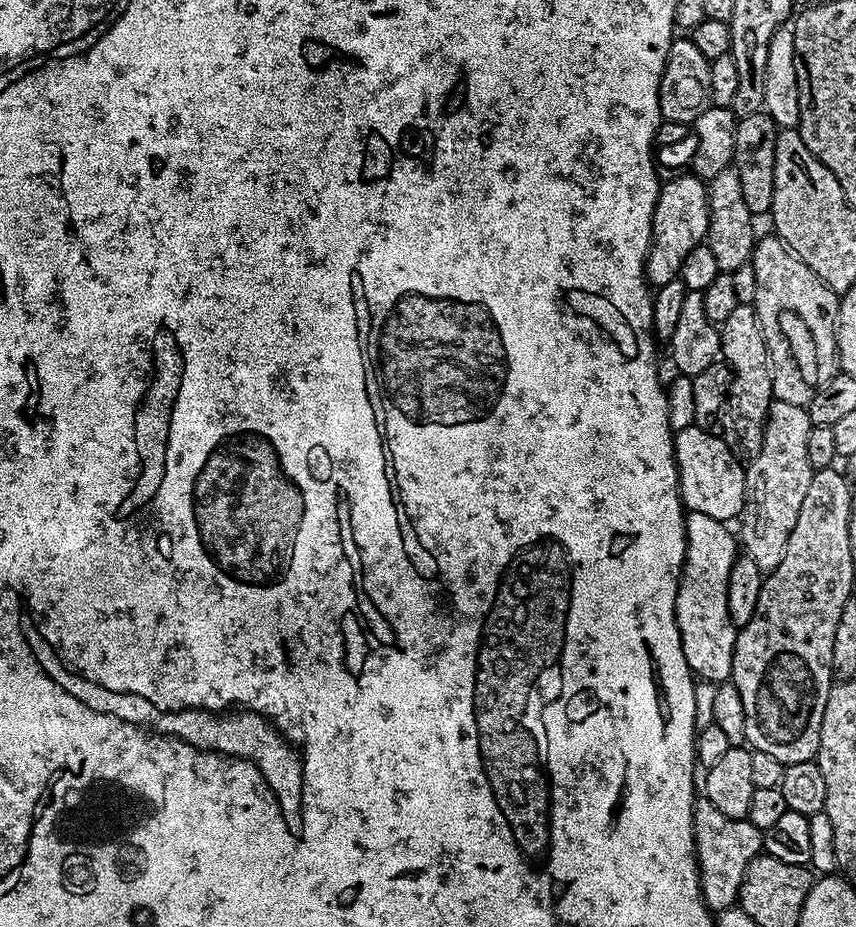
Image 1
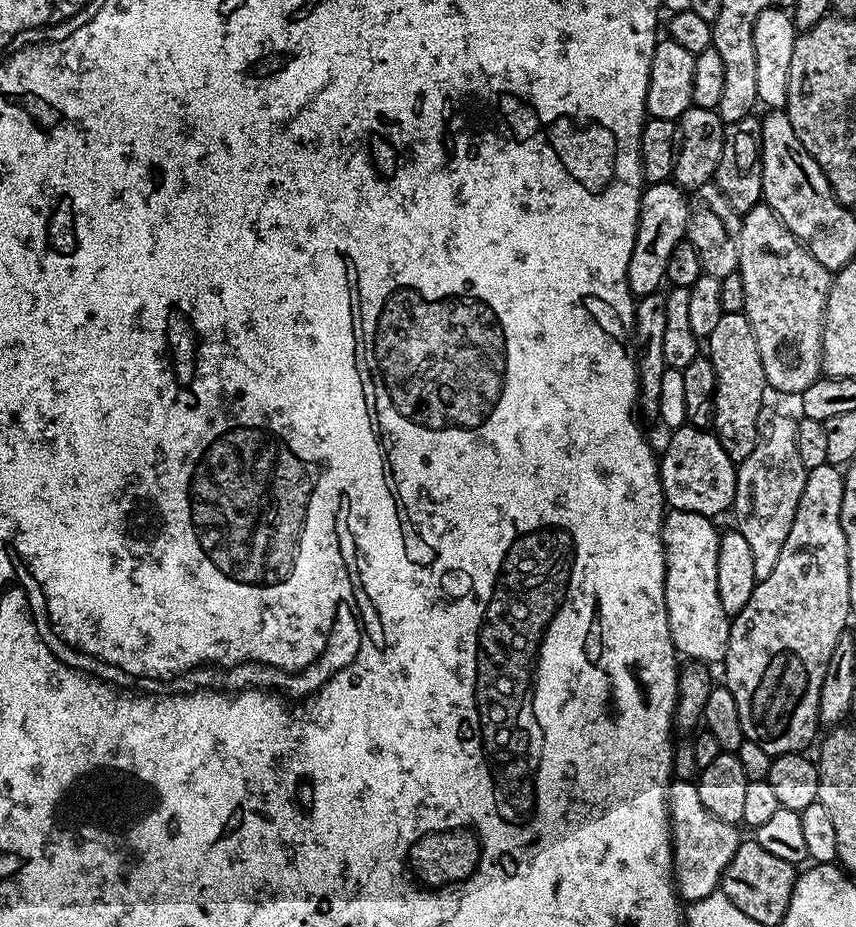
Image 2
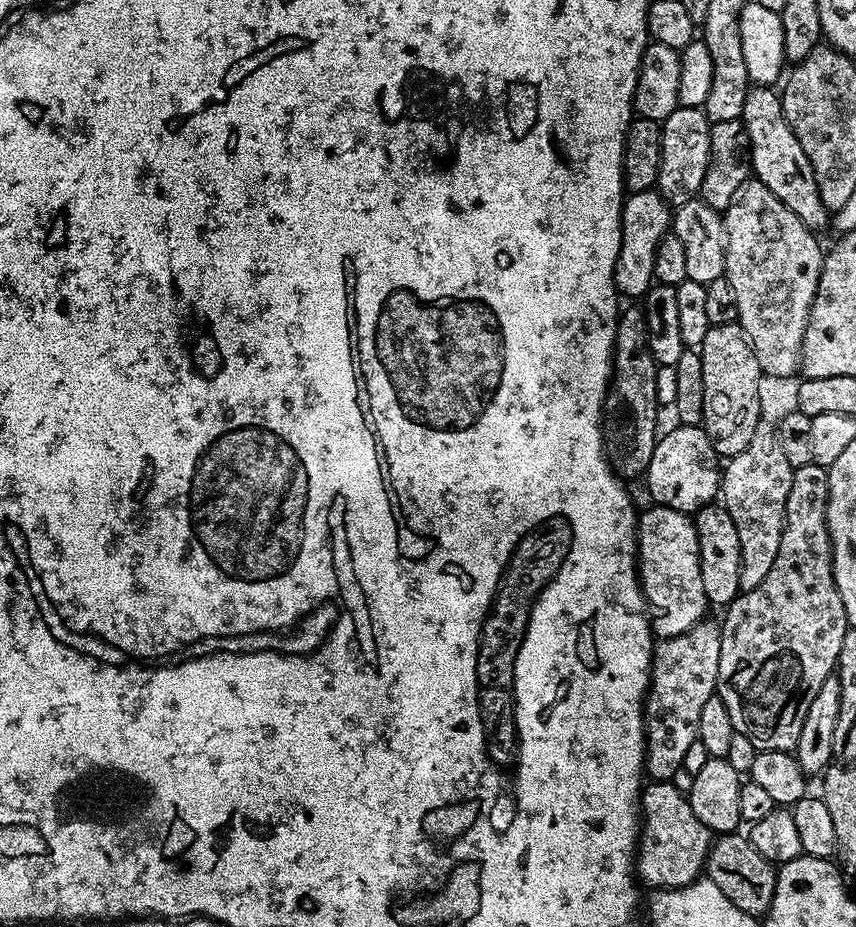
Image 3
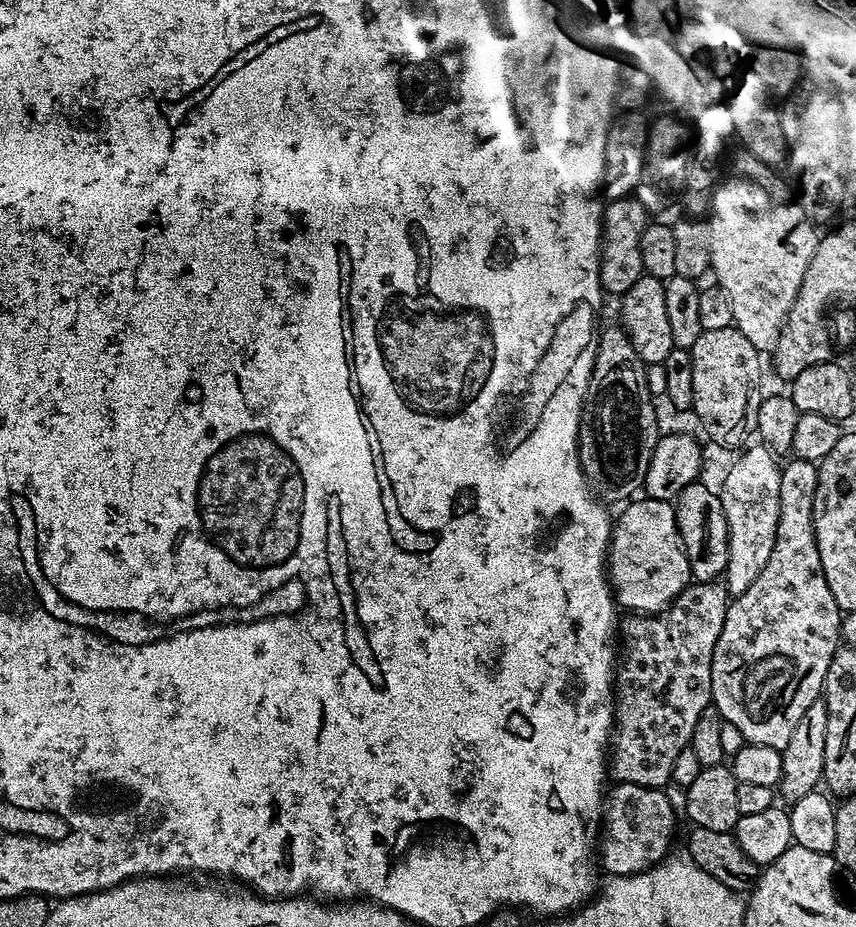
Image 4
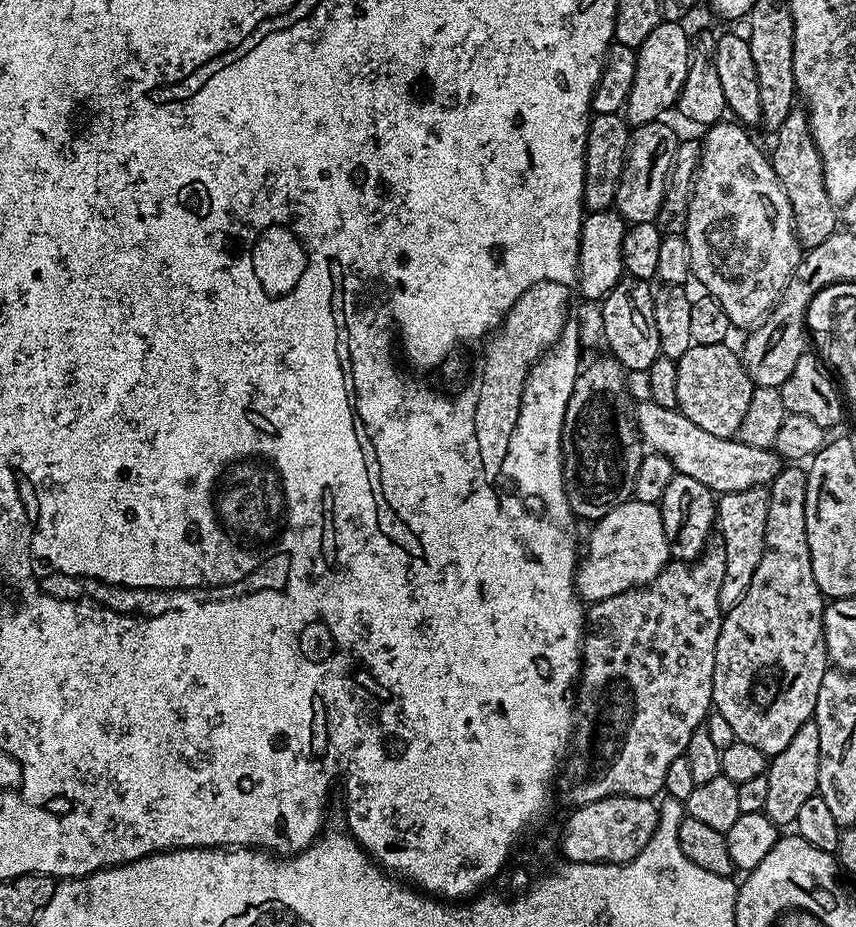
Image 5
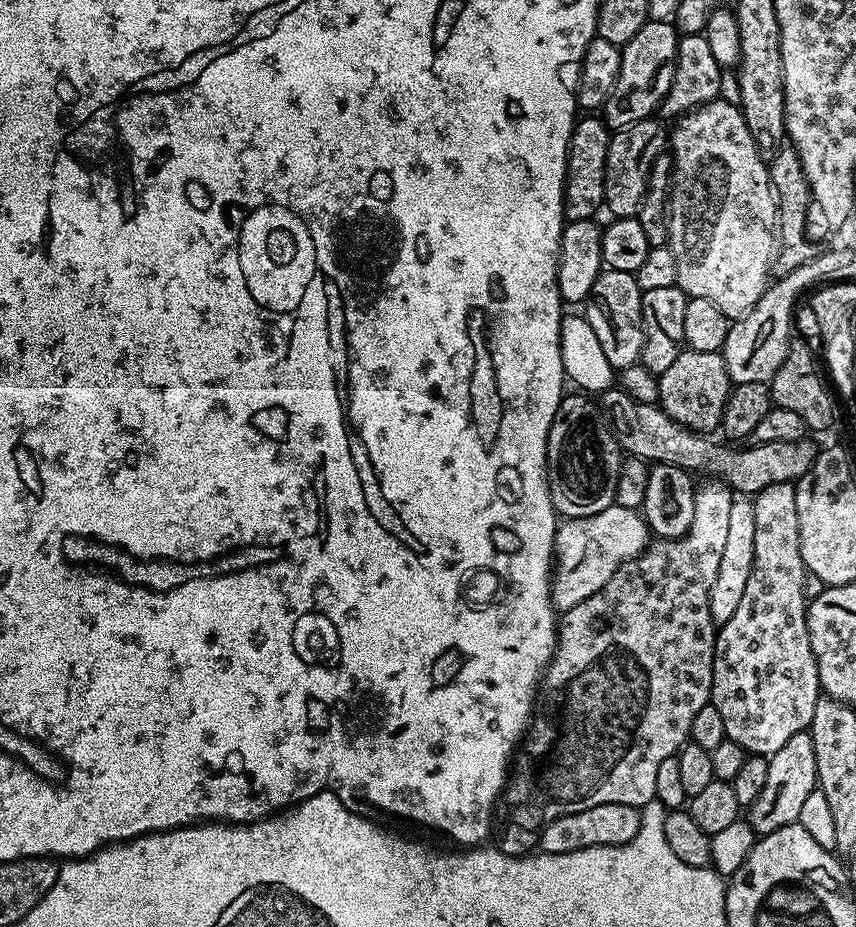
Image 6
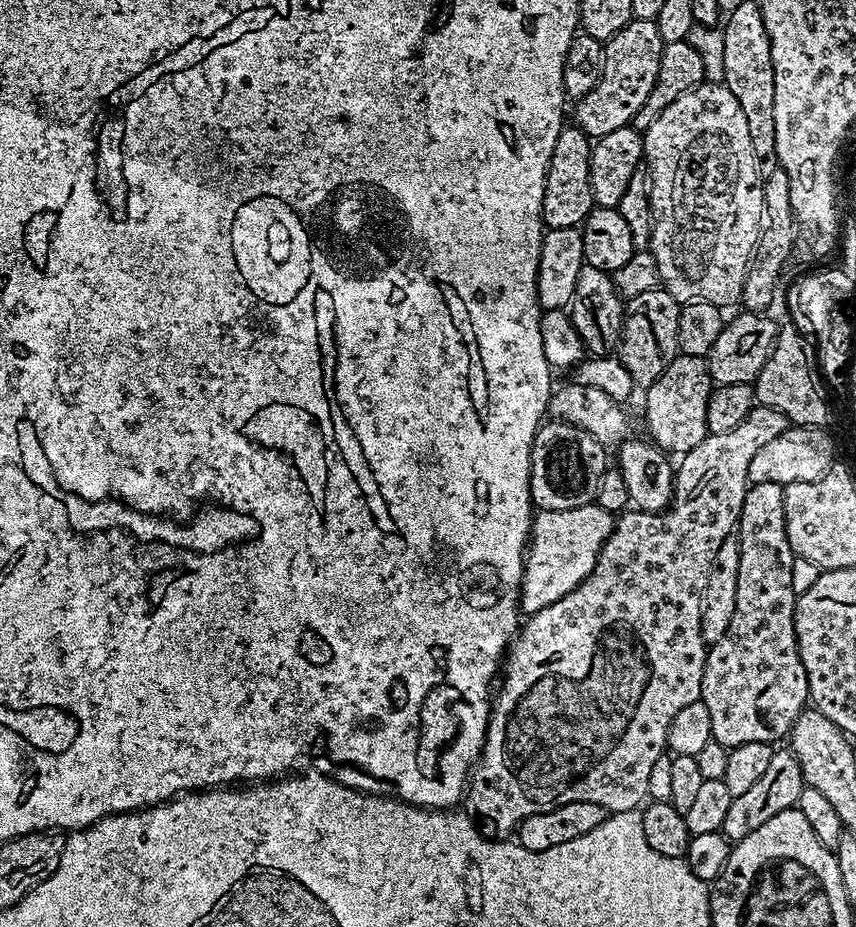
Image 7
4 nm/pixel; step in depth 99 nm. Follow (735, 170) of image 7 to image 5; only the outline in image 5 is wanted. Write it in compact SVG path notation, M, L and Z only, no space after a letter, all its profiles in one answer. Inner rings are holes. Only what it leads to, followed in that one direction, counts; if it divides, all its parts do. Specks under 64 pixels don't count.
M739 123L711 125L702 136L700 159L692 196L688 199L688 217L683 235L690 246L692 276L703 291L726 310L733 329L751 329L771 312L784 295L786 282L794 274L802 255L800 239L792 221L790 202L772 169L771 159L748 137L749 129Z

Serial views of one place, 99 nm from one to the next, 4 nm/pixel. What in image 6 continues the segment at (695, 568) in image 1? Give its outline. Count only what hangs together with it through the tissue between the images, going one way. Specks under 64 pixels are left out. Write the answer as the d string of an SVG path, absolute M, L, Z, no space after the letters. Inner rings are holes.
M614 503L606 510L598 514L589 516L573 516L565 519L556 529L556 547L554 549L554 567L551 569L550 583L552 585L552 606L557 613L563 614L569 612L578 602L590 598L610 578L627 560L633 560L639 556L650 543L650 529L648 521L635 508L627 508L621 504Z

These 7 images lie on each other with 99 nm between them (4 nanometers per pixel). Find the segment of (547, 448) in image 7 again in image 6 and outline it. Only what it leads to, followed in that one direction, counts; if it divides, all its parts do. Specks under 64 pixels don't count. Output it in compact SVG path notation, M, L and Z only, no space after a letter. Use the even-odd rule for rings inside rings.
M588 394L565 395L560 401L556 421L548 431L548 490L552 505L561 517L589 516L598 514L616 503L616 487L620 477L622 449L597 401Z

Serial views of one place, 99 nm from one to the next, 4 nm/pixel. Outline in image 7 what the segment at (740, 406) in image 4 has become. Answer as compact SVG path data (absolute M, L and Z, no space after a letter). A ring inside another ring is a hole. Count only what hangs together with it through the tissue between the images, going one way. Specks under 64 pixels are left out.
M676 355L643 393L644 420L648 423L647 435L651 443L665 454L683 454L694 450L694 446L698 446L698 442L710 434L706 426L706 406L710 402L713 387L705 357Z

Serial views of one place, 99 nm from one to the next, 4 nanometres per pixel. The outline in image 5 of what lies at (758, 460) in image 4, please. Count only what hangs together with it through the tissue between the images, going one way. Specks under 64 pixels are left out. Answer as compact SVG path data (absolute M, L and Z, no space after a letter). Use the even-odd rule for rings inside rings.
M767 487L723 493L716 502L716 523L719 539L726 550L726 574L722 578L722 590L718 590L721 609L733 608L746 594L758 562L762 562L764 538L766 536L766 510L768 509Z

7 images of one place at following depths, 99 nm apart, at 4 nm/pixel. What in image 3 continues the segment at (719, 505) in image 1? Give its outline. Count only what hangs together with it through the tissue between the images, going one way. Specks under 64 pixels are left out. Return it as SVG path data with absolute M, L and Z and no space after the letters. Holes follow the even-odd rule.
M680 424L661 435L654 446L646 473L651 503L662 508L695 514L708 507L722 492L722 457L714 450L703 427Z

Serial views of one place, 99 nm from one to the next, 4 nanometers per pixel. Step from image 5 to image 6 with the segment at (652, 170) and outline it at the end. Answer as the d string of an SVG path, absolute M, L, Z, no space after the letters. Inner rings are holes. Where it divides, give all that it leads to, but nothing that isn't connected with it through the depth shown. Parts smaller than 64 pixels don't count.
M656 118L639 120L633 124L627 124L625 128L618 128L612 132L610 146L606 150L606 174L604 178L604 208L612 211L616 218L632 218L640 211L640 204L648 189L648 172L666 148L666 128L659 124Z

